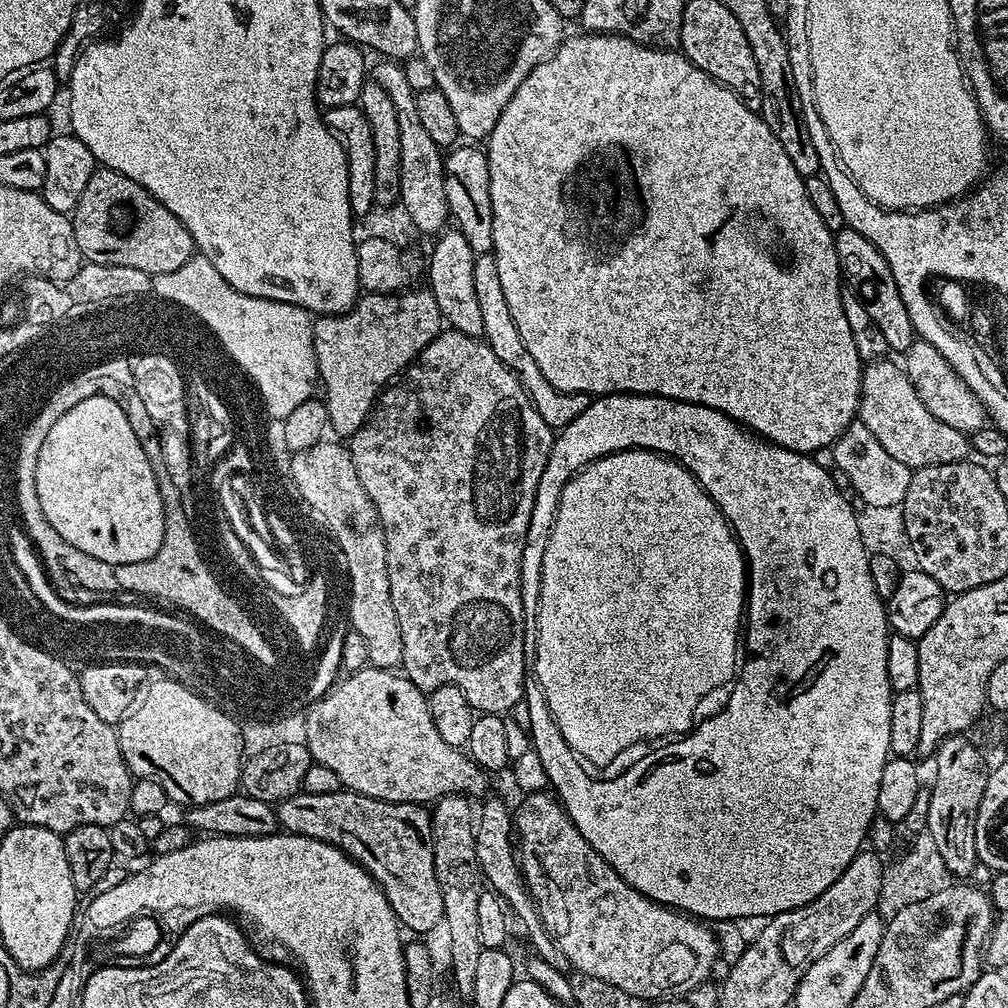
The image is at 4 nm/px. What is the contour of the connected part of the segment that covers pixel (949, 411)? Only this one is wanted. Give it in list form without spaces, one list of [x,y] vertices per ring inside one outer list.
[[[919,338],[915,340],[910,350],[903,353],[902,367],[918,398],[922,398],[922,406],[926,406],[926,410],[930,410],[930,414],[934,414],[938,422],[946,422],[946,426],[954,426],[954,430],[965,434],[985,427],[986,413],[978,394],[970,390],[967,382],[954,370],[954,366],[950,366],[950,362],[946,362],[946,358],[942,358],[942,354],[938,354],[938,350],[934,350],[930,342]]]

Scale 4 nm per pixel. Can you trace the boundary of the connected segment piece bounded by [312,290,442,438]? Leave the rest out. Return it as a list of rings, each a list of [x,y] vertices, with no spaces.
[[[408,291],[369,292],[361,295],[349,312],[341,312],[339,316],[317,315],[312,321],[316,365],[319,369],[324,369],[326,382],[325,406],[329,410],[330,422],[340,438],[350,438],[363,426],[381,392],[415,361],[420,351],[442,330],[438,302],[434,302],[431,292]]]

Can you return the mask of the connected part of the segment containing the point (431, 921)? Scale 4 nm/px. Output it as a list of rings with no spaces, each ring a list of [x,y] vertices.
[[[303,790],[281,800],[275,805],[276,823],[285,832],[321,840],[341,848],[356,863],[361,864],[376,879],[384,891],[397,920],[412,934],[432,932],[441,927],[444,918],[442,890],[438,890],[438,878],[434,878],[434,854],[432,853],[432,817],[427,807],[419,804],[395,804],[363,796],[357,792],[341,790],[330,794],[310,794]]]

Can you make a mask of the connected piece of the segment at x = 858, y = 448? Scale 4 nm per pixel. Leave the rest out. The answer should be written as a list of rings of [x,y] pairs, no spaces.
[[[855,419],[852,425],[836,439],[830,449],[832,460],[836,463],[835,471],[848,479],[850,487],[856,491],[855,499],[869,504],[872,508],[887,510],[890,507],[903,505],[906,490],[910,486],[913,469],[906,467],[898,458],[893,458],[885,448],[878,443],[878,438],[866,430],[866,426]]]

